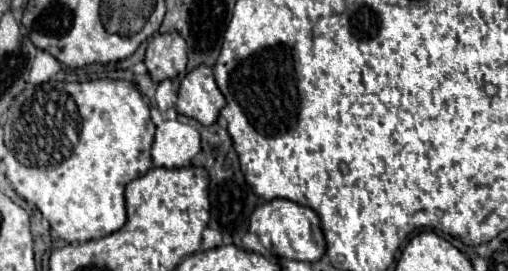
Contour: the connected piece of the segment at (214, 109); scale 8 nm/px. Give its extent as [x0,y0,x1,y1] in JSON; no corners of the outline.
[175,66,225,126]

